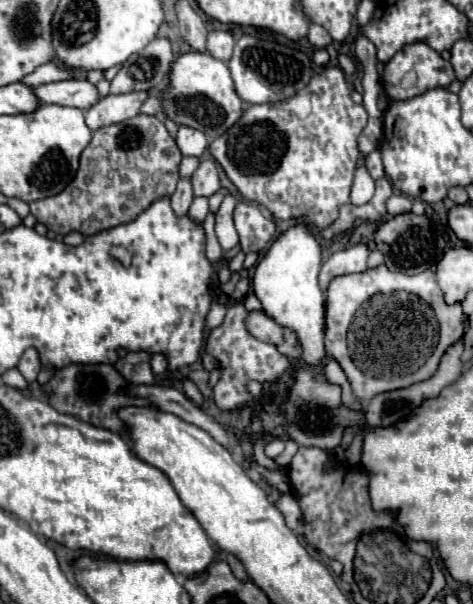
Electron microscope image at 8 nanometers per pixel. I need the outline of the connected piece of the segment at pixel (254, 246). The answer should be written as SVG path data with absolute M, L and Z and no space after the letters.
M240 201L234 209L234 225L240 235L240 249L244 253L260 253L274 237L274 221L248 201Z

